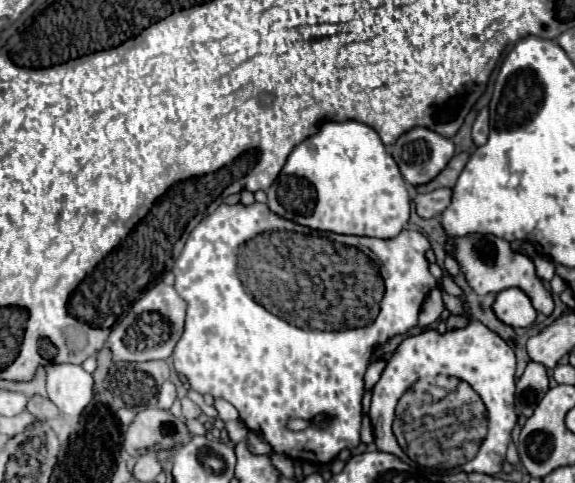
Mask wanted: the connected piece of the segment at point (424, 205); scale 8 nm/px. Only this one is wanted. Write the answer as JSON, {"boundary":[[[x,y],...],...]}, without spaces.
{"boundary":[[[440,188],[440,190],[432,190],[432,192],[418,192],[414,196],[414,204],[416,204],[416,212],[420,218],[434,218],[438,214],[442,214],[446,210],[450,202],[450,188]]]}

